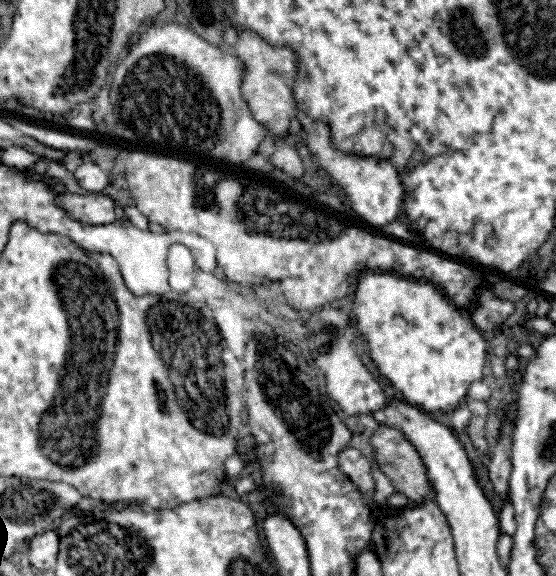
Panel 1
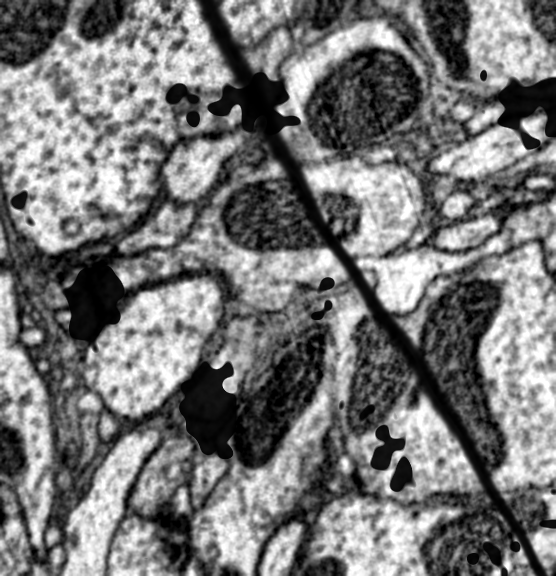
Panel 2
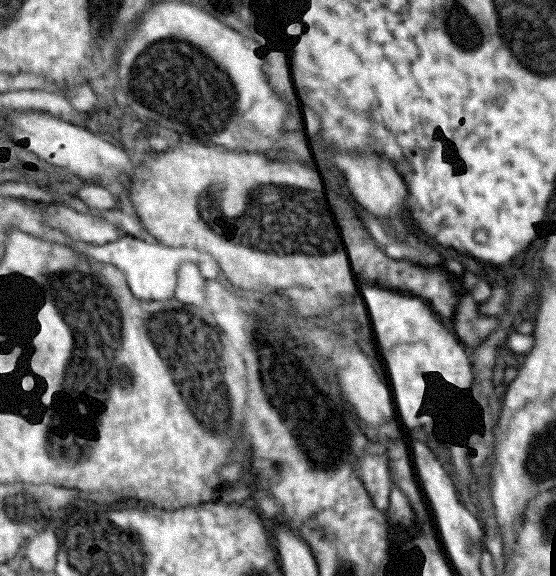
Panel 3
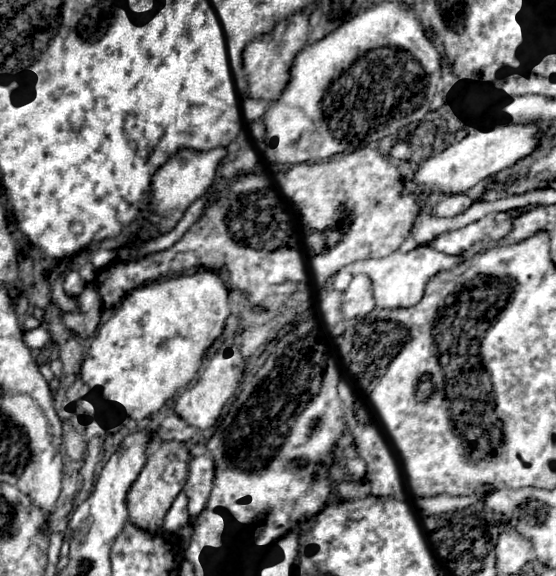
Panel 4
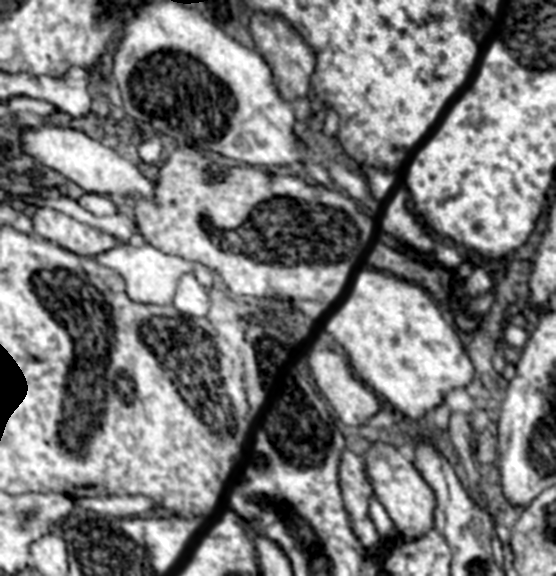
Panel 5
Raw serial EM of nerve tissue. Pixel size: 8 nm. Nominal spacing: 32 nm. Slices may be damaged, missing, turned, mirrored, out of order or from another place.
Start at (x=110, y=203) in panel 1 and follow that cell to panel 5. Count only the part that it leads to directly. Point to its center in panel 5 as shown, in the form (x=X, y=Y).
(x=69, y=235)

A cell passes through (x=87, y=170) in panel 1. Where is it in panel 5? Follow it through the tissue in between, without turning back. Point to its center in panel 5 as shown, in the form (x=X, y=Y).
(x=98, y=205)

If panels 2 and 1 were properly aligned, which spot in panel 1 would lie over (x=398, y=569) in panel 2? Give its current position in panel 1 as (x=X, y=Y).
(x=173, y=573)

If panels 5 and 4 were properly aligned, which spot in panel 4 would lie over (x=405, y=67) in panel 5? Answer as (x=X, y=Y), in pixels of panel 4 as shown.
(x=174, y=55)

